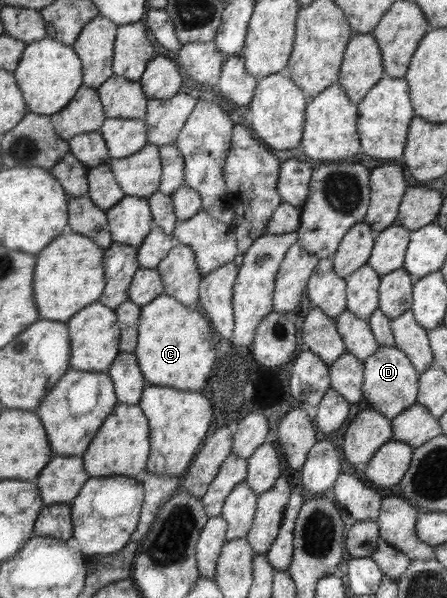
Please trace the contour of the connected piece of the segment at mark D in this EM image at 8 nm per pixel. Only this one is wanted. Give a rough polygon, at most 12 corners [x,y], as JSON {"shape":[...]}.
{"shape":[[403,351],[365,360],[364,398],[389,421],[416,403],[419,375]]}

